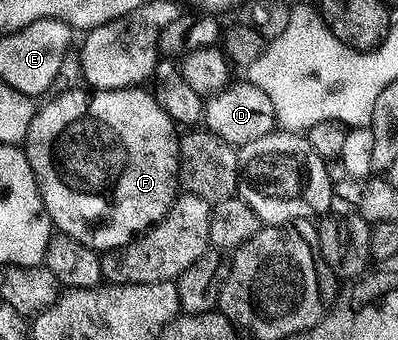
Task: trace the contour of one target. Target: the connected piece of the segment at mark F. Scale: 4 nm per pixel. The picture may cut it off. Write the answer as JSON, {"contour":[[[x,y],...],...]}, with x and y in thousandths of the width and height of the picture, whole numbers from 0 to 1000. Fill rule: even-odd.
{"contour":[[[216,259],[204,262],[166,265],[158,276],[141,279],[128,300],[116,300],[108,312],[103,303],[88,321],[85,350],[60,409],[60,438],[70,459],[70,482],[80,482],[80,506],[95,532],[95,550],[128,656],[181,706],[201,706],[201,718],[221,718],[234,735],[249,741],[284,741],[347,691],[367,685],[377,668],[407,650],[437,609],[437,585],[452,571],[452,382],[374,262],[329,259],[322,265],[239,265],[234,271]]]}

